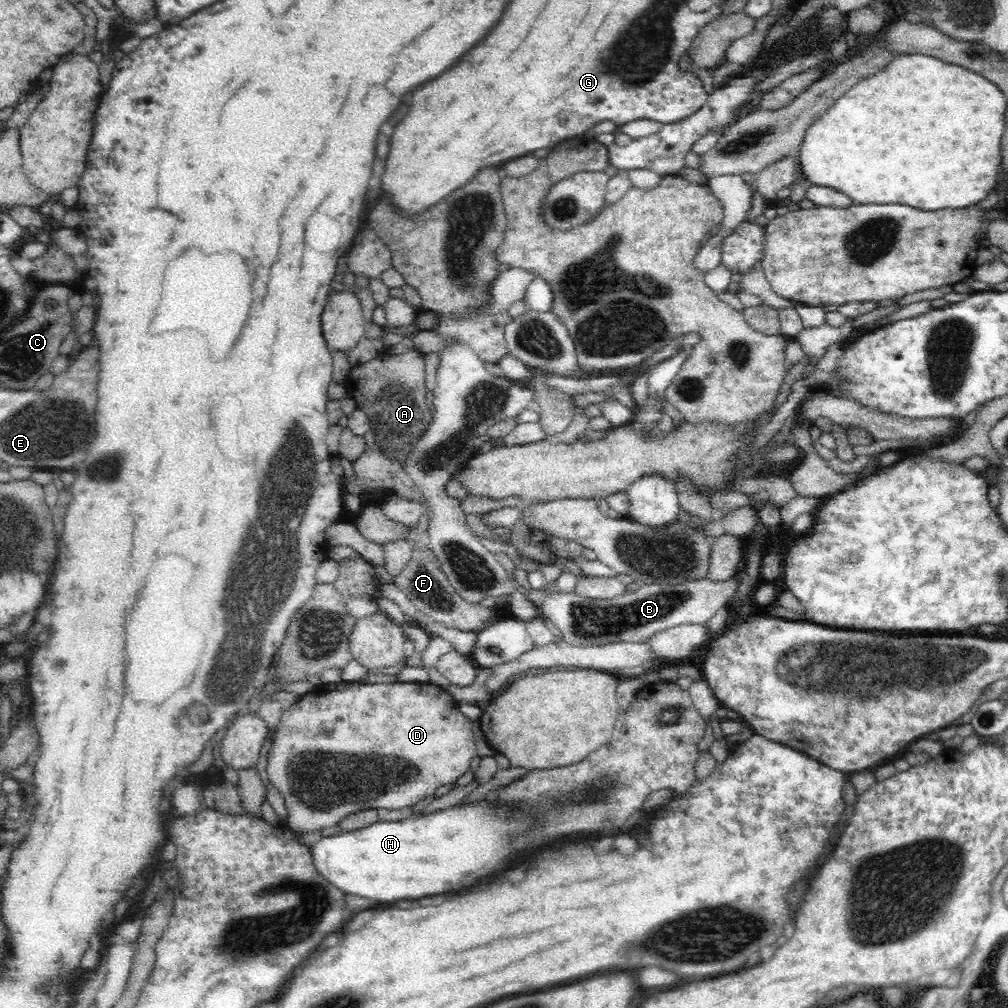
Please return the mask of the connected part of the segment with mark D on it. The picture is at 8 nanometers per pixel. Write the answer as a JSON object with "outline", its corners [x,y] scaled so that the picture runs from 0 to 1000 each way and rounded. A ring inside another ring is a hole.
{"outline":[[[393,675],[389,679],[359,679],[359,678],[333,678],[333,679],[323,679],[317,683],[314,678],[312,683],[302,689],[300,692],[297,692],[290,700],[282,705],[282,708],[279,710],[278,716],[275,718],[271,740],[268,743],[266,748],[266,757],[265,757],[265,771],[267,776],[271,778],[272,782],[276,783],[276,786],[280,789],[283,796],[283,802],[286,806],[285,813],[280,815],[282,821],[290,824],[292,827],[298,826],[309,826],[312,824],[319,824],[322,821],[327,821],[328,819],[335,818],[341,812],[347,810],[347,808],[353,808],[353,806],[359,806],[359,804],[367,804],[367,802],[383,802],[383,804],[395,804],[395,802],[403,802],[408,799],[412,799],[421,793],[424,790],[432,788],[432,784],[437,782],[437,779],[440,780],[446,777],[452,776],[459,768],[464,766],[466,762],[466,754],[473,750],[472,748],[472,734],[470,733],[470,727],[467,723],[467,715],[460,710],[456,705],[455,697],[449,693],[443,686],[441,686],[437,680],[431,680],[427,677],[425,678],[395,678]]]}

